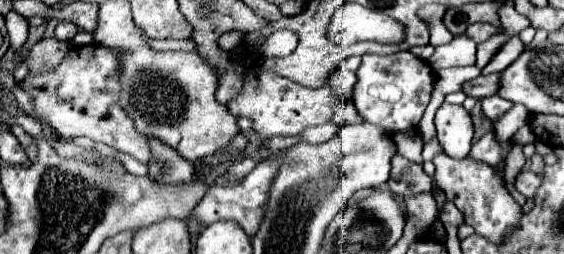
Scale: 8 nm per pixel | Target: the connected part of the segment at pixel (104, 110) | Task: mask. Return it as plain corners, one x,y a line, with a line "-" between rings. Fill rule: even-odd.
102,45
74,47
56,69
38,77
28,75
20,87
34,97
36,115
44,117
60,137
70,139
84,135
120,153
128,153
140,163
150,163
154,159
146,137
136,131
132,119
124,115
116,103
120,97
120,61
112,49

